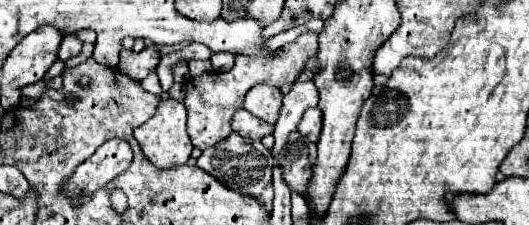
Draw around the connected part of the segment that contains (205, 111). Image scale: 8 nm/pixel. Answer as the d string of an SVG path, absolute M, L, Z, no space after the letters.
M304 33L298 37L298 41L284 45L282 55L278 59L266 59L266 57L246 57L236 55L236 63L226 73L204 73L200 77L192 77L186 83L186 99L184 105L188 109L188 135L192 137L194 147L206 149L230 135L230 121L234 113L242 107L242 99L250 87L256 83L268 83L274 87L280 87L284 83L294 83L296 75L302 71L306 59L310 57L310 51L318 51L318 35L316 33Z

